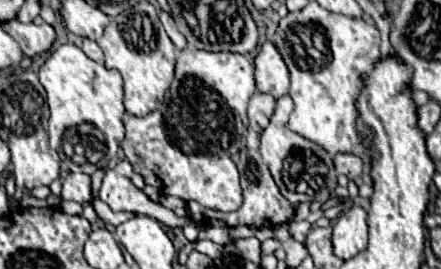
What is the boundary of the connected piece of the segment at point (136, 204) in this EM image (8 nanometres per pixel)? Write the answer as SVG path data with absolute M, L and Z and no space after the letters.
M118 163L114 169L104 173L102 187L98 197L110 205L112 211L128 211L136 215L150 215L158 219L160 223L168 227L184 227L190 219L176 217L170 209L162 207L160 203L150 201L140 189L136 189L130 181L132 175L132 165L130 163Z

